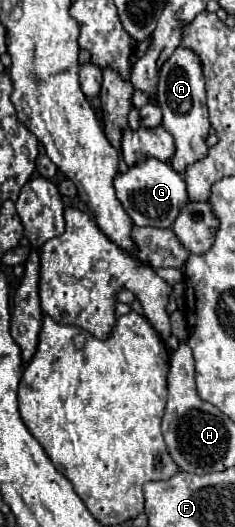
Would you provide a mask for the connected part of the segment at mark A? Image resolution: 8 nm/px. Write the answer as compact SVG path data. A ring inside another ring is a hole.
M177 47L175 53L163 63L161 67L161 81L157 89L157 101L163 111L163 127L175 139L175 155L173 155L173 169L183 173L185 167L193 161L199 161L207 155L205 137L209 131L207 107L205 107L205 77L203 67L191 49Z

